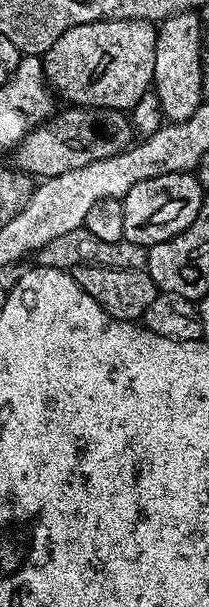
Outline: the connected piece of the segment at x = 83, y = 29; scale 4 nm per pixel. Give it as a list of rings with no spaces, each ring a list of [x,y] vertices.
[[[118,19],[116,21],[100,21],[94,23],[84,23],[80,27],[70,28],[66,33],[55,41],[54,46],[49,48],[42,55],[44,65],[44,77],[48,80],[48,85],[57,95],[65,98],[65,103],[74,106],[97,106],[98,108],[114,108],[125,112],[131,111],[134,104],[138,104],[149,93],[154,76],[154,48],[156,47],[157,27],[151,22],[142,19]]]

